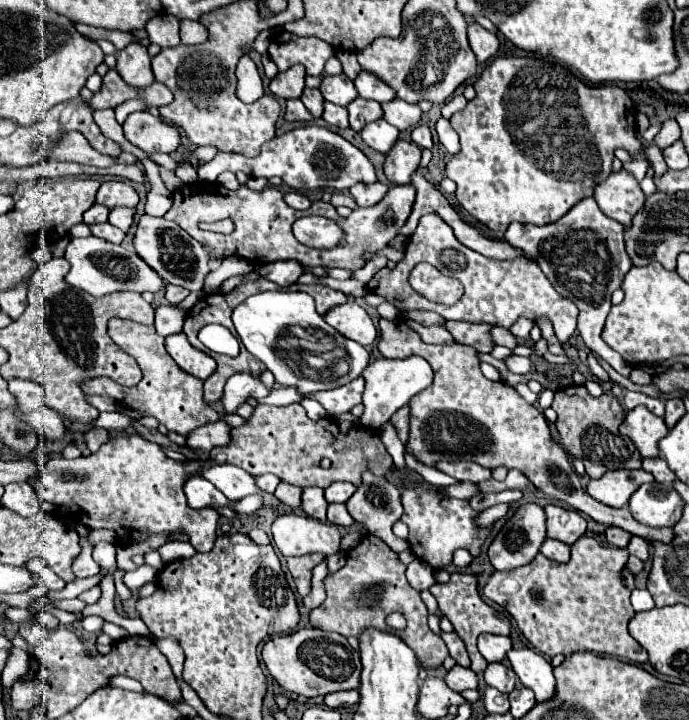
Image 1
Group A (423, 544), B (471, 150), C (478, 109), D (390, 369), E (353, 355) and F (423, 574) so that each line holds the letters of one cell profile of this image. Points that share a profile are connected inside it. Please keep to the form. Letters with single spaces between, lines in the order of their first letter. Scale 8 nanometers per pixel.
A
B C
D
E
F

